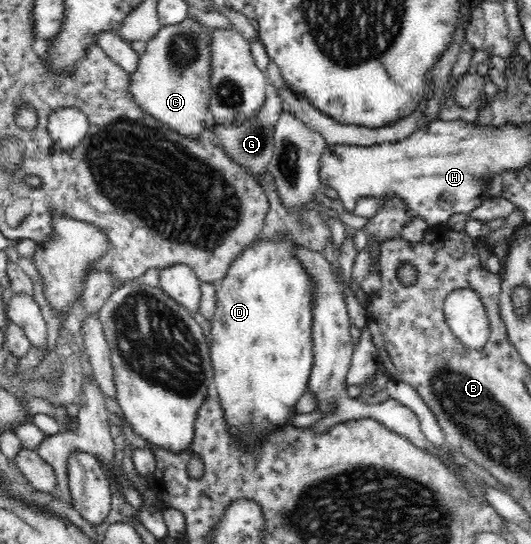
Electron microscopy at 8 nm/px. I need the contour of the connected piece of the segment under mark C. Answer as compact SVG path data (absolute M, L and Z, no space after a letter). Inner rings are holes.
M192 17L176 25L161 26L160 31L147 41L138 69L131 74L131 90L136 104L181 136L201 135L204 121L210 118L212 32L212 28Z

